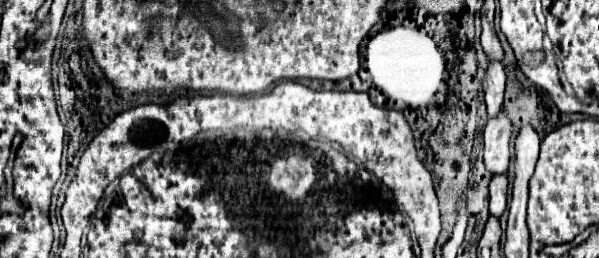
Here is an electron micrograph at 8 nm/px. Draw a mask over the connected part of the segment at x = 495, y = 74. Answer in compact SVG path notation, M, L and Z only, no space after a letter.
M489 63L485 73L485 103L487 103L487 117L497 117L503 109L503 93L505 93L505 69Z

